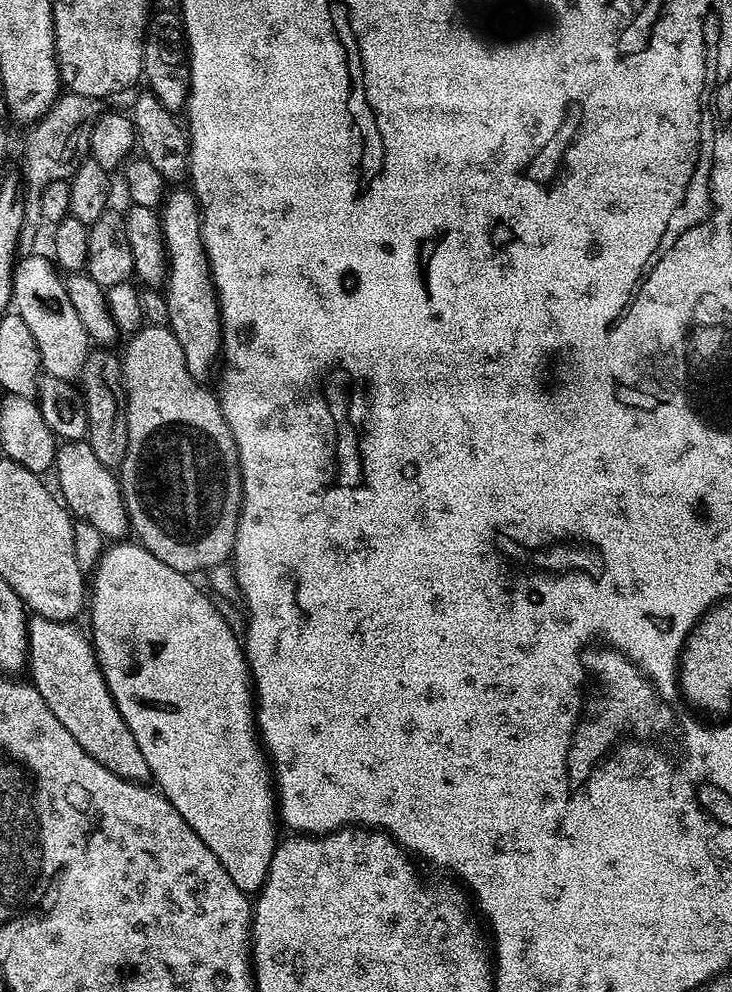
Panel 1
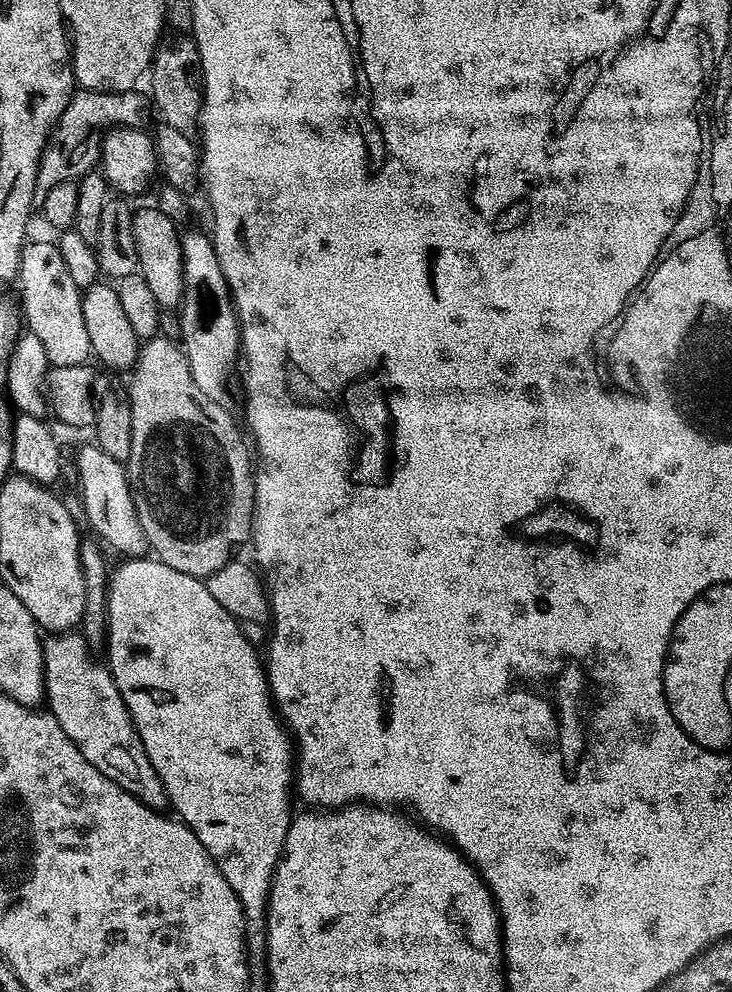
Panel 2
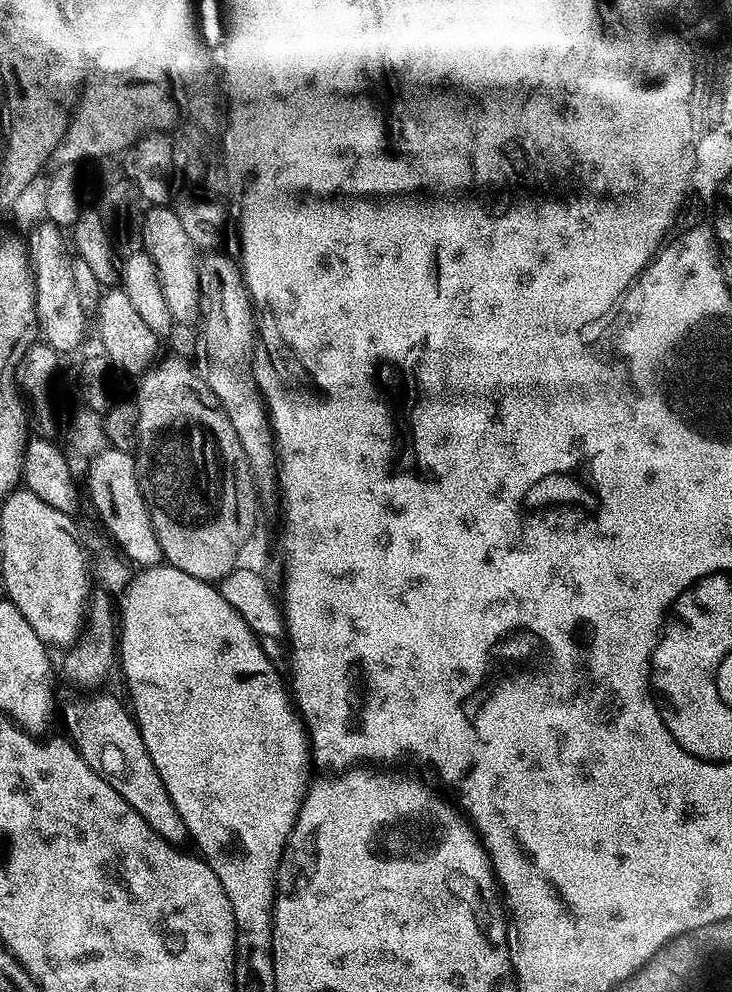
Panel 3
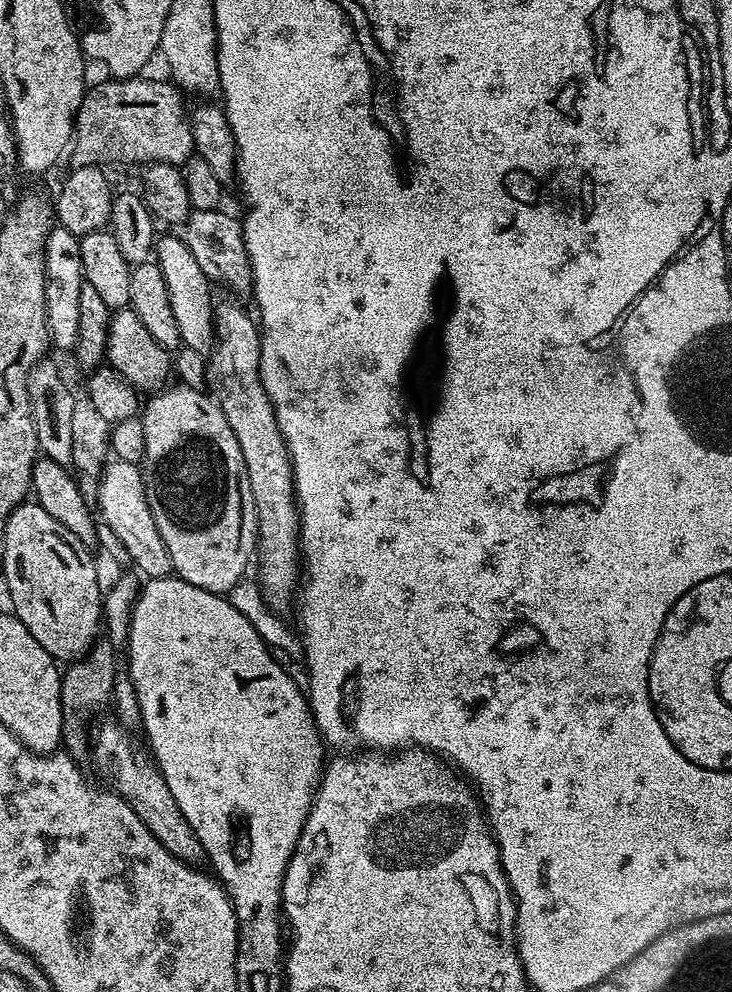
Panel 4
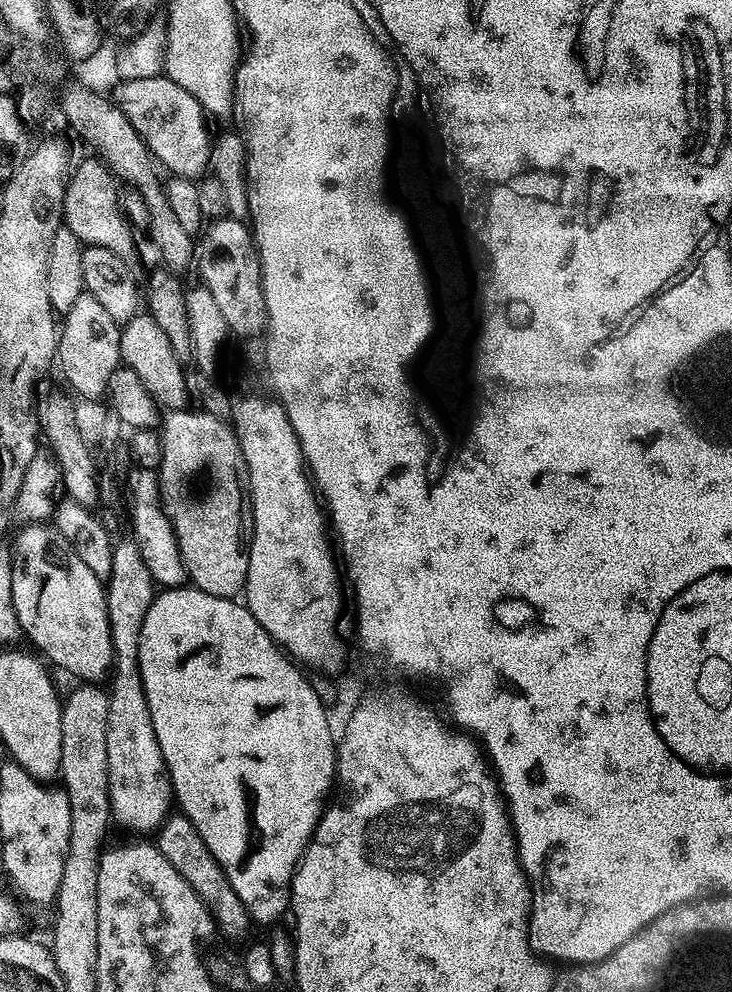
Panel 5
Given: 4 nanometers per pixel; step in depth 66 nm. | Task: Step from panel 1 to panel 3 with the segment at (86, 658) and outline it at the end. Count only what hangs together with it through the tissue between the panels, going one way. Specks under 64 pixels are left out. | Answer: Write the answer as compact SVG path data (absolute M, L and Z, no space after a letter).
M92 690L89 696L76 696L65 702L63 731L67 739L80 751L84 761L103 780L110 782L110 786L114 786L114 790L118 790L118 794L122 794L142 818L146 818L153 830L173 842L187 841L186 822L182 822L158 770L154 770L154 762L150 762L146 742L142 742L140 727L136 725L136 717L129 705L108 692L98 691L102 690Z

